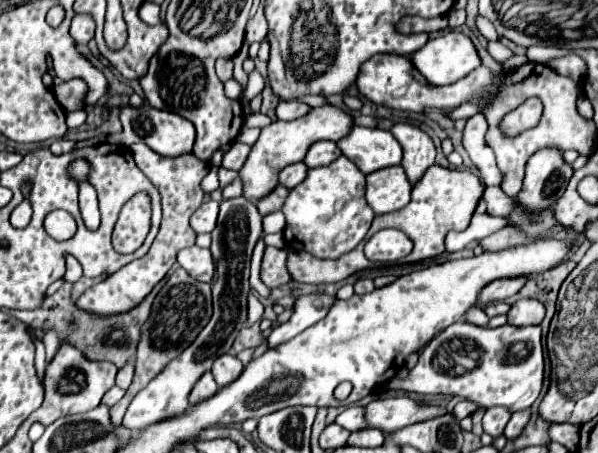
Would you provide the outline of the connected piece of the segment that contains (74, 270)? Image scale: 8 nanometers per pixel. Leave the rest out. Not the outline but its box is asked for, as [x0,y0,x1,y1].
[64,257,82,283]

